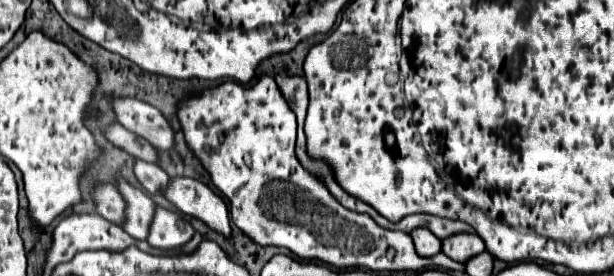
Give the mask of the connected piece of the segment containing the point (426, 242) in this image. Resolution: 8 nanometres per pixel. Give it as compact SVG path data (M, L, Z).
M418 228L418 230L414 230L410 236L412 236L414 246L416 246L416 252L418 252L420 256L436 256L436 254L442 252L442 248L440 248L440 238L436 238L430 230Z

